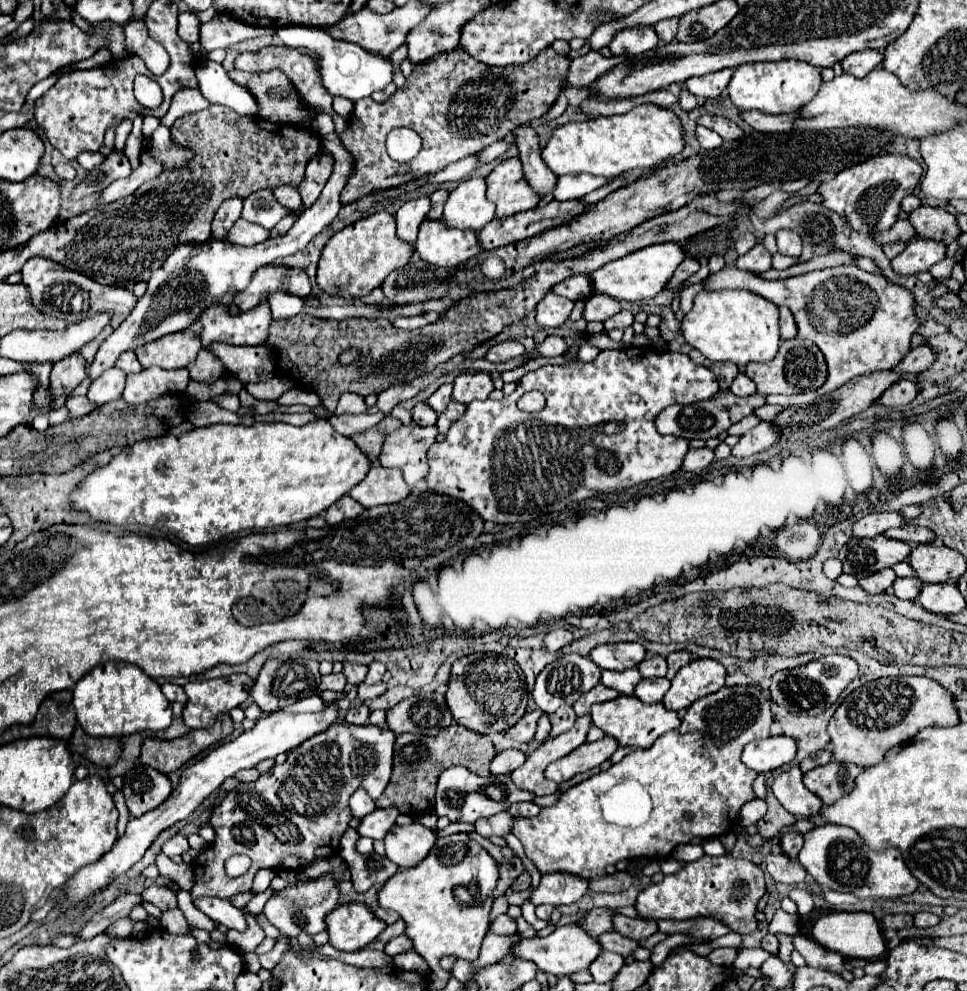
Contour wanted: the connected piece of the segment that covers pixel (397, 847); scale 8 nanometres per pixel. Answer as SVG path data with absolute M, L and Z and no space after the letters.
M410 823L406 827L394 825L384 837L386 857L402 869L414 867L430 853L434 841L436 841L434 831L420 823Z

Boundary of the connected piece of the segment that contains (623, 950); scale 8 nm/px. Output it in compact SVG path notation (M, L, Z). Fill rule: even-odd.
M618 931L602 933L602 935L598 935L596 939L598 939L598 943L602 945L602 949L620 953L622 957L628 957L628 955L638 947L636 941L632 941L632 939L628 939L628 937L622 937Z

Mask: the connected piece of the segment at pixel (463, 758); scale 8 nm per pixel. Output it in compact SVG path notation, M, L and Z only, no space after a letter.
M452 723L450 727L442 729L436 737L416 735L416 733L402 733L396 737L394 745L394 771L390 777L388 787L384 793L376 799L376 807L396 807L404 815L418 817L426 811L432 811L434 807L434 793L436 793L436 781L438 775L452 767L452 765L464 765L478 773L480 777L490 775L490 761L494 759L496 749L486 735L478 735L466 727L460 727Z

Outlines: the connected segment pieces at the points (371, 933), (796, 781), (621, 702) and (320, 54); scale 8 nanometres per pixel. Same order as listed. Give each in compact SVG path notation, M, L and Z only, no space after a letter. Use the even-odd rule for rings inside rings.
M346 903L336 907L334 911L328 913L326 917L326 931L328 931L328 943L338 949L338 951L358 951L362 947L366 947L368 943L372 943L378 933L382 933L386 927L386 923L378 921L374 917L374 913L362 905L362 903Z
M792 767L780 773L772 783L772 791L776 799L782 803L782 807L794 815L810 817L810 815L816 815L822 807L820 797L816 797L804 787L800 767Z
M620 695L608 703L594 703L590 715L592 715L594 725L598 729L602 729L606 735L614 737L620 745L638 747L638 749L652 747L652 743L660 735L680 727L680 719L674 711L666 711L666 707L662 703L646 705L646 703L638 701L638 697L632 697L632 695Z
M288 25L276 31L276 35L290 47L308 47L314 57L318 59L322 83L330 91L332 97L342 95L350 101L358 101L364 97L370 97L374 91L384 89L388 83L392 83L394 77L394 63L390 55L374 55L354 43L336 41L332 39L324 29L306 29L304 25Z

